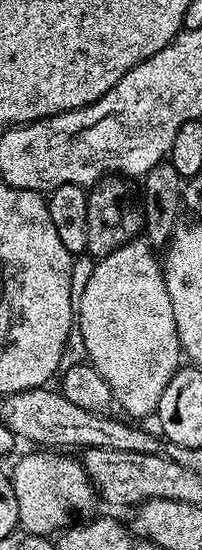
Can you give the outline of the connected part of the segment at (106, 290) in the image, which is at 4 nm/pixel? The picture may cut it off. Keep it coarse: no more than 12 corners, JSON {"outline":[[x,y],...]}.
{"outline":[[147,241],[99,259],[78,309],[113,403],[155,415],[182,365]]}

